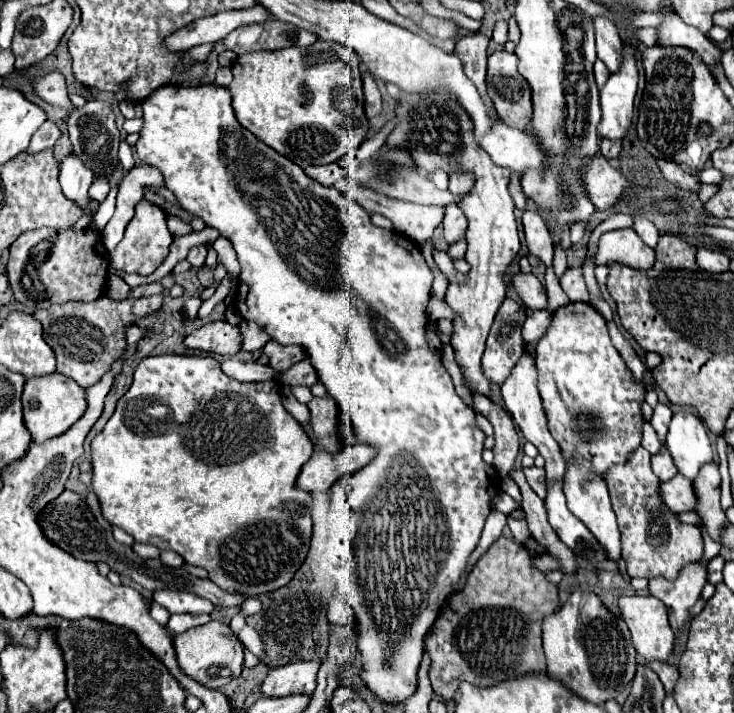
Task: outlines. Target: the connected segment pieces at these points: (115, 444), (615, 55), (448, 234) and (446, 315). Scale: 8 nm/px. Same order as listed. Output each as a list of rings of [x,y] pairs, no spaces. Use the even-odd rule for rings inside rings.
[[[155,355],[145,357],[135,369],[133,385],[131,389],[119,399],[117,409],[113,417],[107,421],[103,431],[93,439],[91,443],[91,463],[93,463],[93,483],[91,489],[101,501],[103,515],[111,525],[117,525],[125,529],[129,535],[135,537],[137,543],[151,543],[159,545],[159,549],[171,549],[179,553],[185,563],[203,567],[209,571],[209,579],[215,581],[219,587],[231,593],[241,595],[261,595],[275,591],[277,587],[283,587],[289,583],[289,579],[297,573],[301,563],[307,557],[313,523],[311,523],[311,507],[313,497],[311,493],[297,489],[297,477],[301,473],[301,467],[311,459],[313,455],[313,443],[303,431],[301,423],[293,419],[291,413],[285,411],[279,385],[275,379],[261,381],[261,383],[239,383],[231,377],[227,377],[221,371],[221,365],[213,357],[197,357],[197,355]]]
[[[593,17],[595,25],[595,43],[597,43],[597,57],[609,67],[611,73],[617,71],[621,61],[623,41],[617,33],[617,27],[607,17]]]
[[[455,203],[447,205],[443,227],[445,227],[443,235],[445,235],[445,241],[449,245],[453,245],[453,243],[457,243],[459,239],[465,237],[465,233],[467,233],[467,219],[465,219],[463,211]]]
[[[431,297],[431,299],[429,299],[427,315],[429,315],[429,319],[431,319],[431,321],[437,321],[437,319],[455,319],[455,313],[451,311],[451,307],[447,307],[447,303],[445,303],[445,301],[435,299],[435,297]]]

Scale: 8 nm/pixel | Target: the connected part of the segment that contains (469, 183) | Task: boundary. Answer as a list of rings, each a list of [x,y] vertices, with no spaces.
[[[449,175],[449,191],[453,195],[465,195],[471,191],[473,187],[473,179],[471,175]]]

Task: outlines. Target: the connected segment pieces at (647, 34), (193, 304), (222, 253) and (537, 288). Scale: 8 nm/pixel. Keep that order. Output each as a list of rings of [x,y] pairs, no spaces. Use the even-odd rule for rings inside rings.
[[[647,27],[647,29],[639,29],[637,31],[637,39],[641,41],[641,43],[645,43],[647,47],[651,47],[651,45],[657,45],[657,29],[655,27]]]
[[[192,297],[188,299],[183,305],[183,314],[186,321],[191,321],[196,319],[196,313],[198,312],[201,304],[200,297]]]
[[[219,237],[215,241],[213,249],[217,251],[217,261],[225,265],[227,275],[237,277],[239,275],[239,261],[237,261],[237,255],[235,255],[235,249],[233,249],[231,241],[227,241],[227,237]]]
[[[517,271],[511,279],[511,285],[515,289],[515,293],[521,297],[521,301],[525,303],[527,309],[537,311],[537,309],[547,309],[547,297],[545,291],[539,283],[539,279],[533,273],[523,273]],[[531,281],[531,283],[529,283]]]

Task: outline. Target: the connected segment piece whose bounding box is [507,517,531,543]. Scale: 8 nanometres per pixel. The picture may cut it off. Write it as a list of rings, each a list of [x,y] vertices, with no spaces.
[[[509,517],[509,519],[507,519],[507,525],[509,525],[509,529],[511,529],[513,537],[515,537],[519,543],[525,543],[525,537],[531,537],[525,521],[517,521],[517,519]]]

